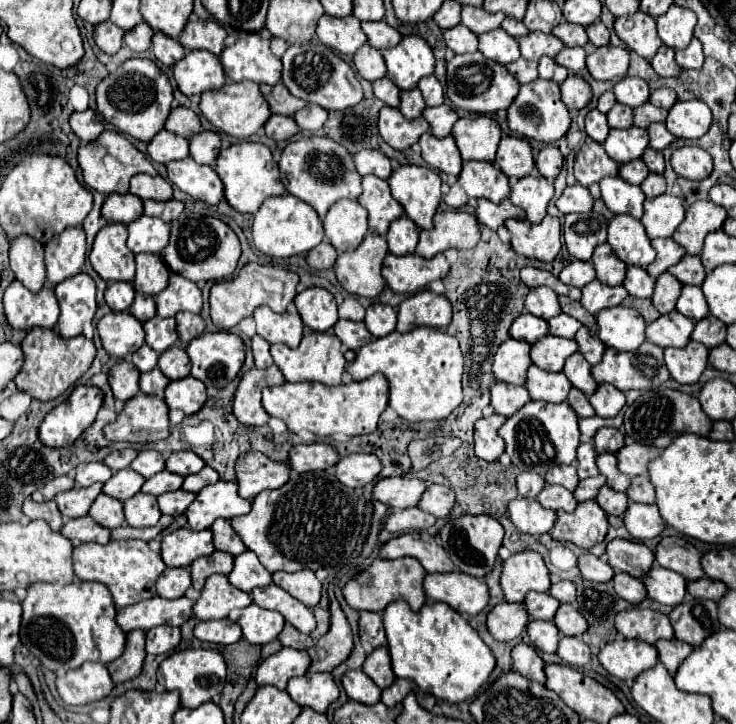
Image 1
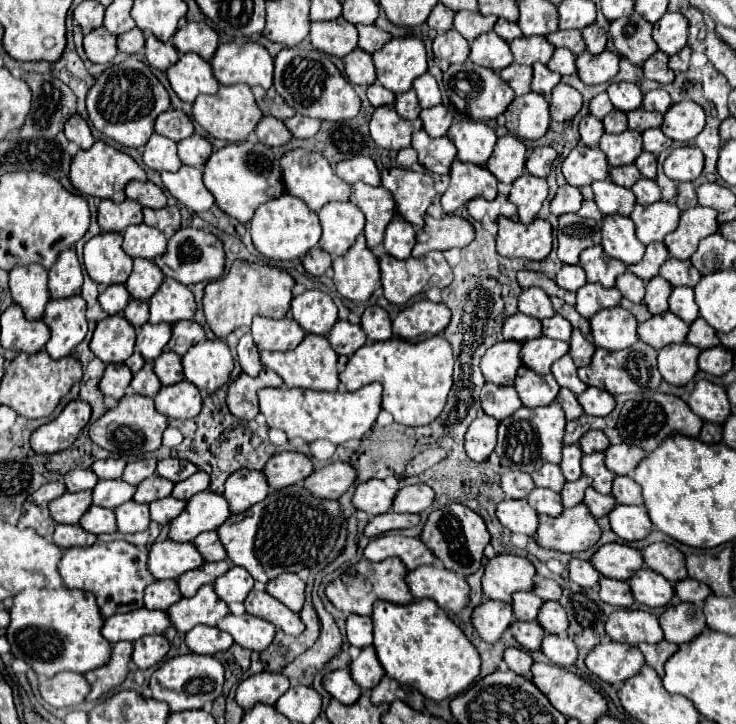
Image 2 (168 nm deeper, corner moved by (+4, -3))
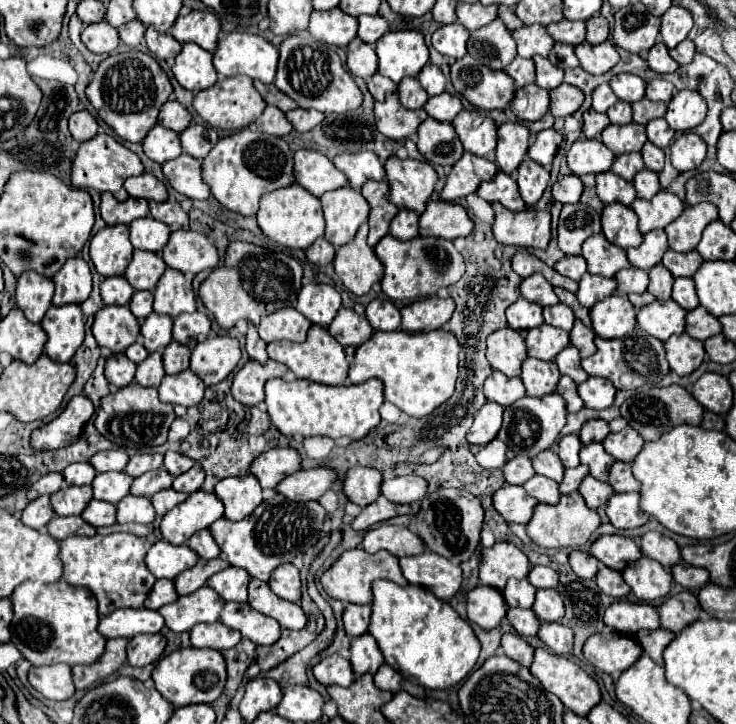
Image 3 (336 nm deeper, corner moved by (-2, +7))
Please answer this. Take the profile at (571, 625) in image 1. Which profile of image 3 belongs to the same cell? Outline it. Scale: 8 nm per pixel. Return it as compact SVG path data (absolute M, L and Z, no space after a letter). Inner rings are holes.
M538 590L532 610L540 622L558 622L564 614L562 598L558 598L556 590Z

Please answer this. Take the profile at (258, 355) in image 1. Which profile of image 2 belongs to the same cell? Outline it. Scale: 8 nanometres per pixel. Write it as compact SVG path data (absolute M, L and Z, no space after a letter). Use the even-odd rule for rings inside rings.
M244 334L240 338L240 344L236 348L238 352L238 362L242 366L242 370L248 374L248 376L258 376L260 370L262 370L262 362L260 362L260 352L252 340L252 334Z

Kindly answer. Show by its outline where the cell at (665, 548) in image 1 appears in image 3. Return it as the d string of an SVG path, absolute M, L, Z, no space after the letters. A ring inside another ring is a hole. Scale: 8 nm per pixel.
M646 532L640 538L640 550L644 556L660 562L666 570L670 570L676 562L680 562L680 548L678 544L660 534L660 532Z

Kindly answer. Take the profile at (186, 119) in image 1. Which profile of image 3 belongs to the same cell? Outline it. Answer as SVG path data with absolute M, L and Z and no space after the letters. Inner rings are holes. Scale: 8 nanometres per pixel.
M168 100L162 108L160 108L160 116L158 116L158 122L174 132L182 132L188 128L192 116L188 114L188 110L178 104L176 100Z

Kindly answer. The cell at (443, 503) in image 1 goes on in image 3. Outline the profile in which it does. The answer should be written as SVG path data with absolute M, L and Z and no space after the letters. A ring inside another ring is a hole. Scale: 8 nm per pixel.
M398 476L390 480L382 480L380 492L390 500L398 504L410 504L414 500L422 500L426 494L426 480L420 476Z

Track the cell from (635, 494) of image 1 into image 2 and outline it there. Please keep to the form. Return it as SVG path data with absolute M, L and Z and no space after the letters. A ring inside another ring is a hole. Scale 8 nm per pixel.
M616 476L612 496L618 504L642 504L640 486L634 482L632 476Z

